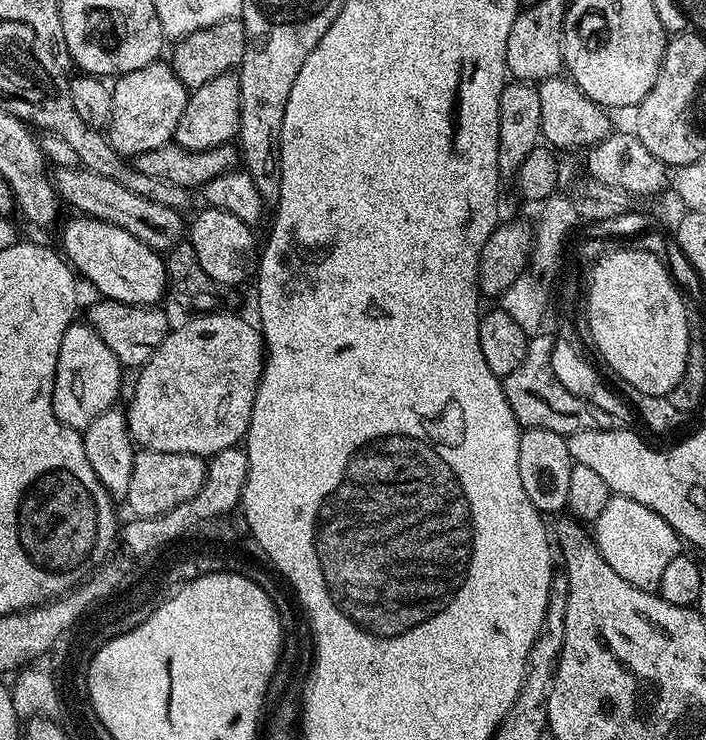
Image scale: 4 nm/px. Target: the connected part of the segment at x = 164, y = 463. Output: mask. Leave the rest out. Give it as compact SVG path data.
M137 451L133 458L133 474L130 476L126 499L127 506L132 507L131 515L136 518L161 516L174 510L174 506L182 506L182 502L190 502L190 498L202 490L205 467L205 457L194 454Z

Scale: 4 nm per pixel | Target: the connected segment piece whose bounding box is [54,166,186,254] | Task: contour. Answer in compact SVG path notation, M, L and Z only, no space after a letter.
M83 166L56 168L54 183L67 207L69 204L77 213L118 226L161 254L185 239L186 220L180 217L183 215L177 209L158 206L158 202L150 202L150 198L142 198L142 194L133 194L122 182L114 182L114 178L102 178L102 174L94 174Z

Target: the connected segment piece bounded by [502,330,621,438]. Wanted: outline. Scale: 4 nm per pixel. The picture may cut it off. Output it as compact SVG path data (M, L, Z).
M547 330L535 333L529 339L528 353L522 366L518 366L514 374L503 377L506 402L510 402L510 410L514 410L514 418L519 422L521 429L554 430L554 434L572 438L585 430L610 430L617 427L621 423L619 411L607 412L606 409L591 404L594 403L591 399L570 393L561 382L558 382L552 369L553 350L553 333L550 334Z

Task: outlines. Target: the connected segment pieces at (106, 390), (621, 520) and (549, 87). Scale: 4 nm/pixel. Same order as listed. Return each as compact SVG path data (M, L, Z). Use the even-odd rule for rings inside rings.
M69 324L62 338L56 363L55 386L52 391L55 416L64 425L77 430L85 429L97 416L101 416L105 410L115 405L114 400L120 390L122 374L122 365L118 362L114 350L110 350L110 346L102 342L102 338L91 324Z
M615 494L609 495L606 510L598 514L594 522L594 535L600 557L618 573L618 578L626 578L626 582L647 592L656 592L659 589L662 570L666 570L668 563L674 562L674 558L682 552L679 534L658 513L642 506L642 502L634 502L630 498Z
M567 75L551 76L539 81L536 88L538 102L542 102L542 136L553 149L584 148L591 150L612 135L614 125L609 113L595 104Z

